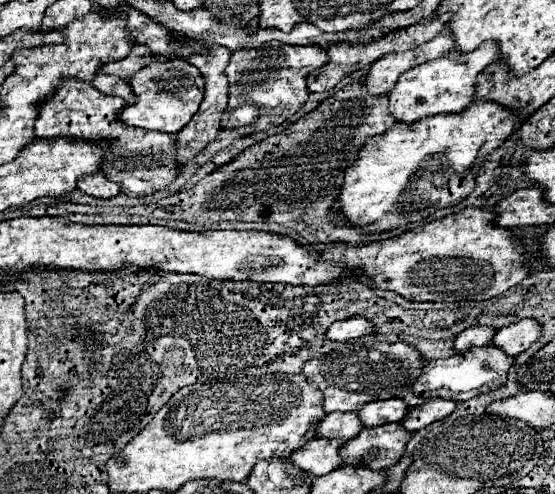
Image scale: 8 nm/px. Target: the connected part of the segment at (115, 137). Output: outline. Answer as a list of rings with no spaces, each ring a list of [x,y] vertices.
[[[63,80],[57,88],[57,92],[45,100],[45,104],[39,106],[39,118],[35,120],[35,134],[39,138],[73,138],[73,140],[85,140],[85,142],[97,142],[97,140],[107,140],[109,142],[109,152],[105,152],[105,160],[101,164],[101,172],[115,184],[121,186],[121,190],[165,190],[179,174],[181,174],[181,164],[177,162],[177,138],[165,132],[153,132],[153,130],[141,130],[141,128],[131,128],[121,124],[117,120],[117,112],[125,102],[117,96],[105,96],[99,90],[95,90],[91,84],[81,82],[81,80]]]

